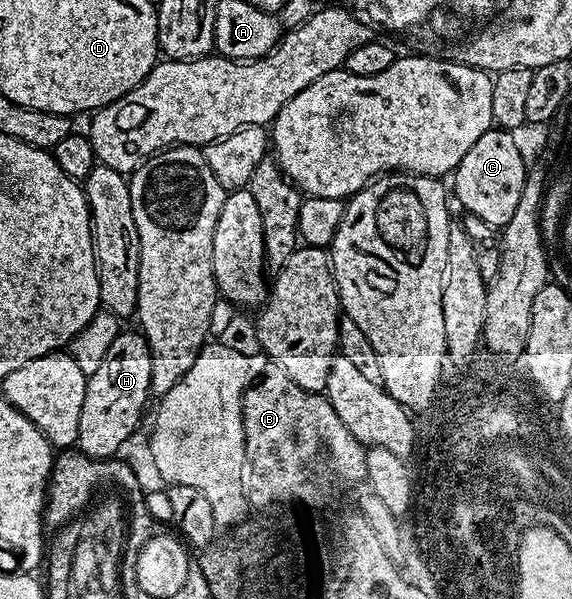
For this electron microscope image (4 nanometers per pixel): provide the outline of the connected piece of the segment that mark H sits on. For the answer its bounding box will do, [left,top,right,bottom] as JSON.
[77,331,153,459]

